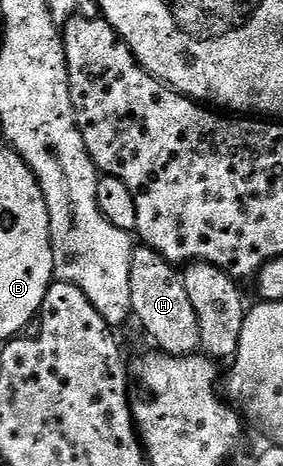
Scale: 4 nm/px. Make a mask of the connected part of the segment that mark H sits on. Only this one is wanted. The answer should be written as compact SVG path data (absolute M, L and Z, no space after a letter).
M133 247L130 258L130 302L134 320L144 327L159 351L171 356L190 356L200 352L198 314L194 314L194 306L190 306L184 277L153 248Z

